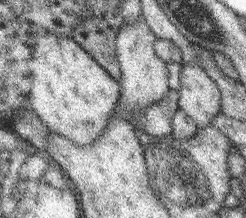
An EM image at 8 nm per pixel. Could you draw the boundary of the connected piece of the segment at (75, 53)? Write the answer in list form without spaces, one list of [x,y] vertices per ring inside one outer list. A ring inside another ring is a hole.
[[[50,34],[35,44],[31,58],[31,73],[33,84],[30,91],[30,103],[38,117],[44,122],[48,130],[55,134],[71,140],[77,146],[89,146],[99,136],[103,136],[103,129],[108,120],[116,116],[114,106],[120,100],[121,84],[115,81],[96,60],[91,57],[74,39],[61,36],[61,34]]]

